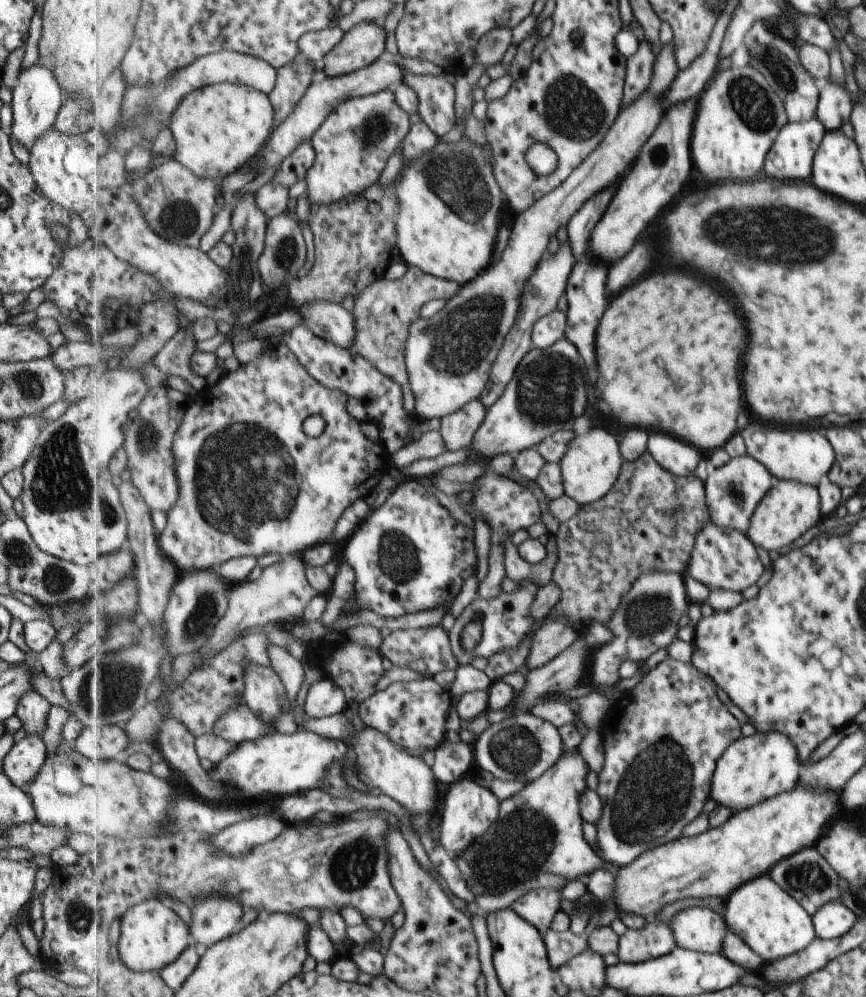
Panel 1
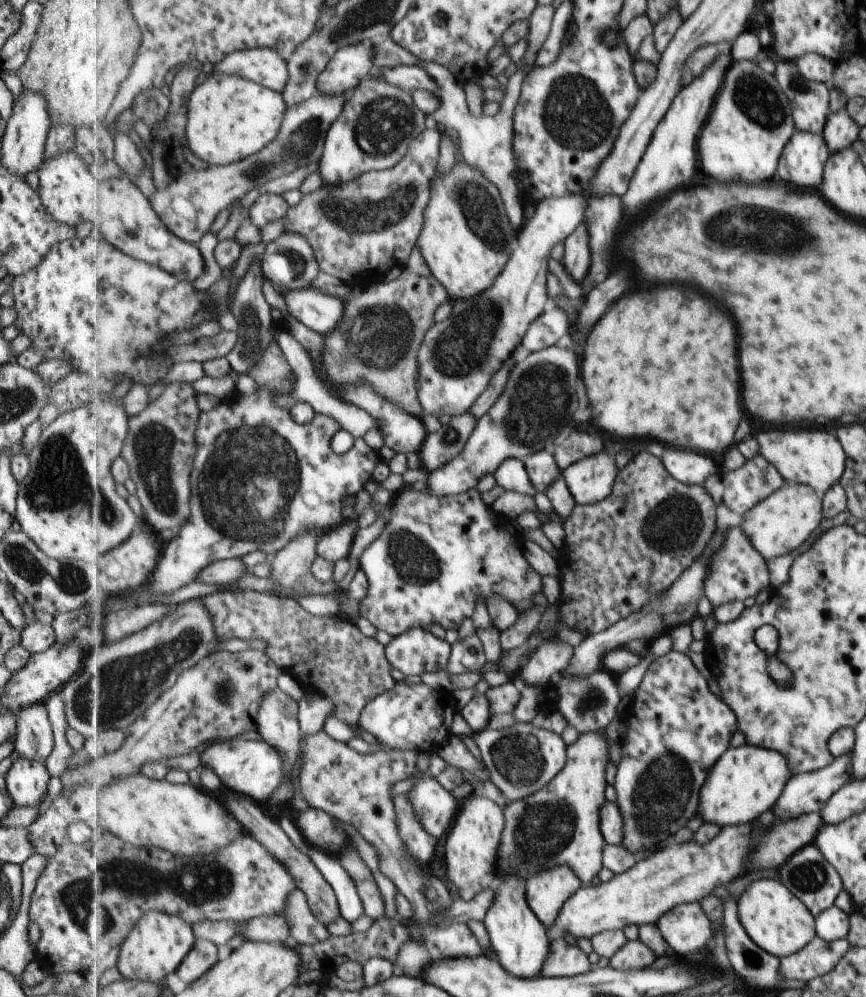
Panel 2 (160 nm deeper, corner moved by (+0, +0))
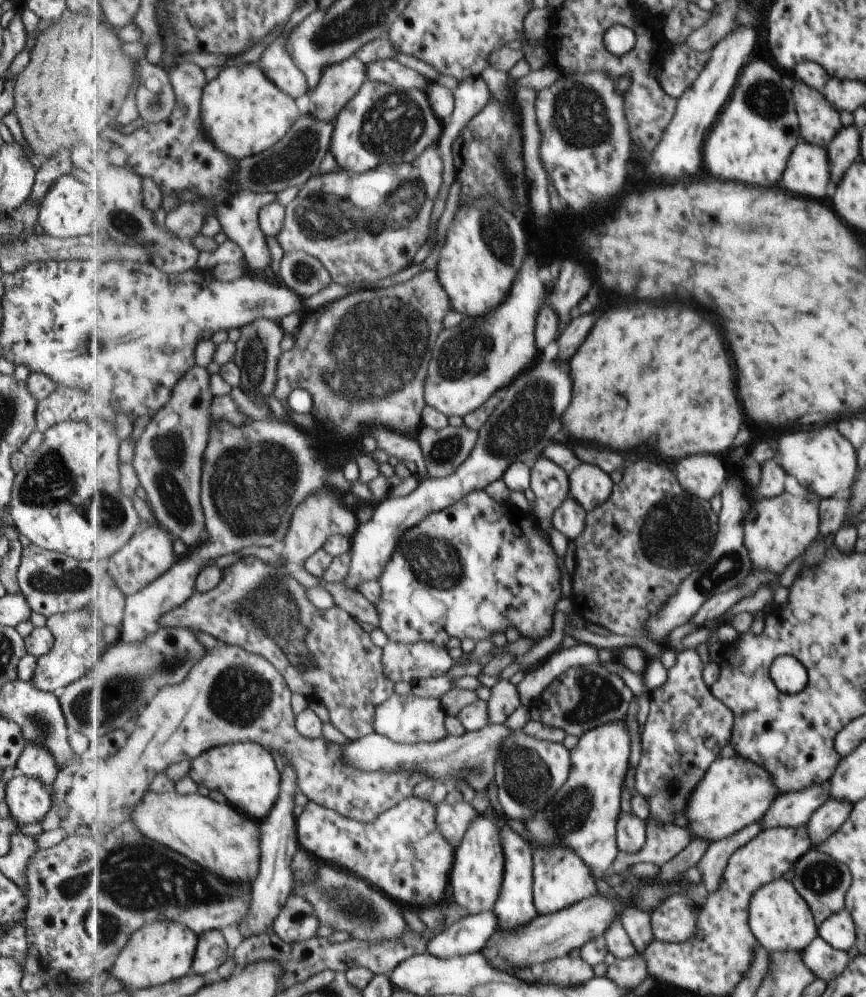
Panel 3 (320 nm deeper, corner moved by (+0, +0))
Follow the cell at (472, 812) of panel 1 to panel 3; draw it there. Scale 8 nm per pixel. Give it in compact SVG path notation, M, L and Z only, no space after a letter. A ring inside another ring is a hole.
M485 812L474 820L463 844L456 850L454 872L450 876L452 896L469 915L491 912L498 904L505 880L506 853L502 847L502 833L496 821Z

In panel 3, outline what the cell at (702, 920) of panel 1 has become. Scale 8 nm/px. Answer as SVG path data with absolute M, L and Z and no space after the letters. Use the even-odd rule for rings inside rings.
M673 893L651 912L654 938L664 943L687 942L698 927L699 906L686 894Z

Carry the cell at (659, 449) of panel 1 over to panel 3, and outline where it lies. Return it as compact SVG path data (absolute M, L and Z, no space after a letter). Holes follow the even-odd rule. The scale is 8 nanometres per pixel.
M714 454L682 458L676 462L676 472L679 482L691 491L691 494L705 500L721 494L730 477L721 457Z

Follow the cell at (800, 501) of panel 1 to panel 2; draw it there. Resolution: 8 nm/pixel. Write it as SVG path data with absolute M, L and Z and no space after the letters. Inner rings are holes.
M785 483L770 495L767 502L758 502L759 506L755 505L753 510L749 510L740 524L740 528L747 532L755 550L764 560L783 556L799 548L821 520L821 500L811 487Z

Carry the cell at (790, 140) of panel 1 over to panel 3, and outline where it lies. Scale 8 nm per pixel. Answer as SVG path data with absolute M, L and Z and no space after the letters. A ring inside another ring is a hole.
M803 141L791 150L778 186L791 195L826 200L828 180L826 149Z

